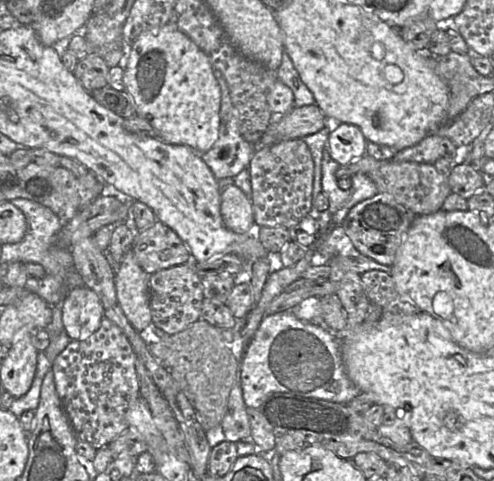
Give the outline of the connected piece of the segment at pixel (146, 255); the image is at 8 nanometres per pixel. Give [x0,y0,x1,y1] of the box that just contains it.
[132,221,189,275]

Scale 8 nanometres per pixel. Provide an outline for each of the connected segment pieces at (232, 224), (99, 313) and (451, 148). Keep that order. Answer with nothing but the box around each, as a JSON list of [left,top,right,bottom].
[[221,185,255,234],[62,286,104,340],[391,136,469,164]]

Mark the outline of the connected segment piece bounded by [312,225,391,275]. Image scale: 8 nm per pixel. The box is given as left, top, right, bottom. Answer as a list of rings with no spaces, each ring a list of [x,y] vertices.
[[[336,225],[328,236],[321,236],[315,243],[312,265],[327,265],[330,259],[339,259],[342,265],[359,275],[377,268],[391,271],[389,266],[362,255],[352,244],[341,225]]]

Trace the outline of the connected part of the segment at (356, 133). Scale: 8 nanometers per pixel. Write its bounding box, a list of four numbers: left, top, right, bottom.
[327,123,367,165]

